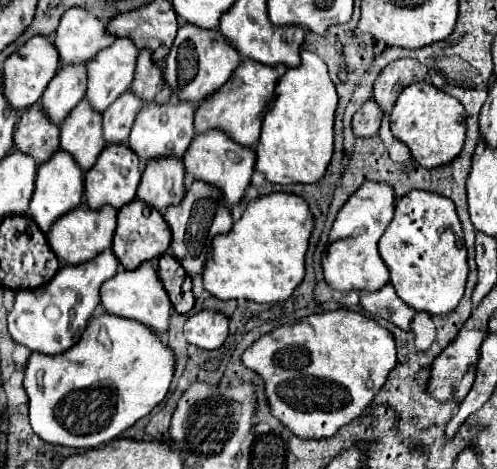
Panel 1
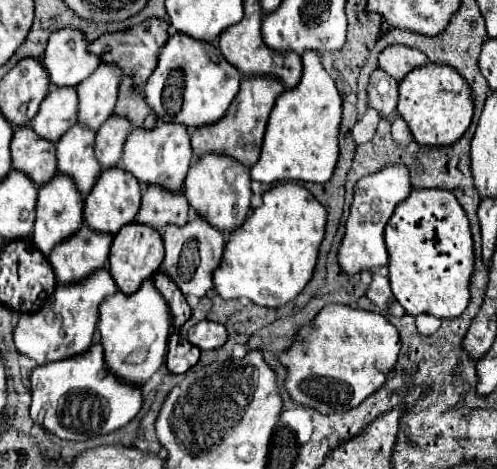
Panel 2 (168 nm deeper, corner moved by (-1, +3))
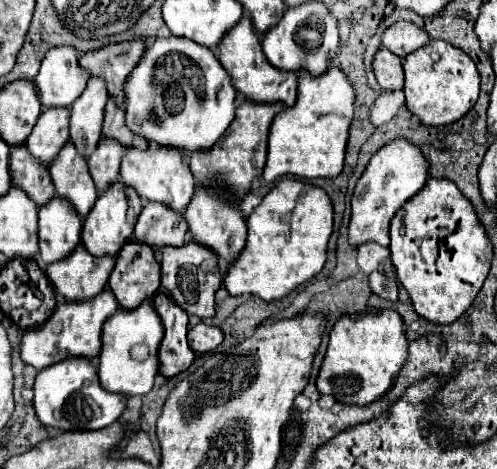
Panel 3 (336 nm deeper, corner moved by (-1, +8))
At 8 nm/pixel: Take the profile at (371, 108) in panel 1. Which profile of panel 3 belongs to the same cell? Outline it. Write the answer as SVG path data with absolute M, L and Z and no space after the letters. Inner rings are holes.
M381 48L375 54L373 70L375 70L377 82L381 84L383 90L391 92L391 90L403 88L403 66L401 66L401 58L395 56L391 50Z

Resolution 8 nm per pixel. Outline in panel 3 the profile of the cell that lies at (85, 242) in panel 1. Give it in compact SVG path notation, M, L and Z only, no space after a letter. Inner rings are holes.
M81 244L81 248L73 252L69 260L51 264L47 268L47 278L51 280L55 294L65 298L65 302L85 302L107 288L113 266L115 258L105 256L105 260L97 260L95 256L89 256Z

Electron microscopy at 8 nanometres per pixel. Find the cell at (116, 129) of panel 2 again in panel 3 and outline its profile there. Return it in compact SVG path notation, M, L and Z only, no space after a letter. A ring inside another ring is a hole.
M101 140L97 152L89 158L89 172L93 176L97 192L105 192L113 182L119 180L119 164L125 154L121 144L113 144L111 140Z

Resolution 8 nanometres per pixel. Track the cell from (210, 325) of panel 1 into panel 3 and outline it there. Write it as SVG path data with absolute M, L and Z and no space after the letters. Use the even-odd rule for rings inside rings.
M199 322L193 328L189 328L189 346L197 354L207 354L207 352L215 350L221 342L223 342L223 332L217 326Z

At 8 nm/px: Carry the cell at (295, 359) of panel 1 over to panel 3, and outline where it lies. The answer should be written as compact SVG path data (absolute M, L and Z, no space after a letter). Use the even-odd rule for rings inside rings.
M367 310L357 320L343 316L331 330L329 348L317 376L317 390L335 396L343 404L367 406L393 386L407 362L407 348L403 320L395 310Z

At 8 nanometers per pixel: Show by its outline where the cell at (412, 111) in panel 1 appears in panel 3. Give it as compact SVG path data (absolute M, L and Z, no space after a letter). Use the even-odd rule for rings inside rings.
M431 40L419 50L407 54L403 58L403 68L407 108L415 116L419 116L423 124L453 124L455 120L465 116L465 112L469 112L469 108L473 108L473 104L477 102L481 78L475 62L461 48L455 48L445 40Z

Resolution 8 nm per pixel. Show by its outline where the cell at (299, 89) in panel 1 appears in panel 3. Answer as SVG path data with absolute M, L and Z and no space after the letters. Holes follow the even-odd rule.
M335 66L329 68L321 80L313 80L313 76L299 76L299 88L297 88L297 102L293 108L287 108L273 120L271 132L269 132L269 154L267 154L267 166L263 172L265 182L273 182L281 176L301 176L301 178L335 178L343 170L345 162L345 148L349 140L349 126L353 120L355 106L355 88L349 82L349 78Z

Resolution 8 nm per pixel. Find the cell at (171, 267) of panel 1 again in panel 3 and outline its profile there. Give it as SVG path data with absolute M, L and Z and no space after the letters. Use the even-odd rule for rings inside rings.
M161 294L153 298L153 308L165 328L165 338L157 354L159 374L165 378L173 378L179 372L187 370L195 360L195 354L187 344L189 316L185 316L185 312L181 312L181 308L173 304L173 300L165 300L165 296Z

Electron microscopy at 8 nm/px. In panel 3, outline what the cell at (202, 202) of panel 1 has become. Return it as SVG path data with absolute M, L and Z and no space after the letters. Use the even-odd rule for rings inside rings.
M193 242L183 244L181 248L163 248L163 252L161 252L161 288L187 314L193 314L201 320L213 318L215 316L215 292L219 290L219 286L221 286L221 274L219 274L219 266L217 266L217 256L213 256L213 252L209 252L209 248L201 248L199 244L193 244Z

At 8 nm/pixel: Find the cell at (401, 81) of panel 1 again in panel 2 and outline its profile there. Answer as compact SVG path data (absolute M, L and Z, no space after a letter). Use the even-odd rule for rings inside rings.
M403 45L387 47L379 55L379 69L383 69L387 75L391 75L395 81L401 81L409 71L413 71L419 65L425 65L427 57L417 51Z

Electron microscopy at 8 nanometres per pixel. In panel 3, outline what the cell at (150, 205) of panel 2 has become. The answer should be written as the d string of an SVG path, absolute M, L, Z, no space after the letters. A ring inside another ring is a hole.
M145 204L135 224L133 240L151 246L155 252L161 252L165 246L183 246L185 232L187 228L183 214L177 216L177 212L161 208L161 204Z

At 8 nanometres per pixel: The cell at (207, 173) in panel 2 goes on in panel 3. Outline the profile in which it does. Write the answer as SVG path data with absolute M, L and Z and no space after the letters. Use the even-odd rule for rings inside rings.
M197 188L189 208L183 212L183 218L189 226L193 242L213 250L227 266L231 266L245 248L247 226L245 226L245 218L241 216L241 210L229 208L229 204L221 204L221 200L213 200L213 196L209 196L209 192L201 192L201 188Z

